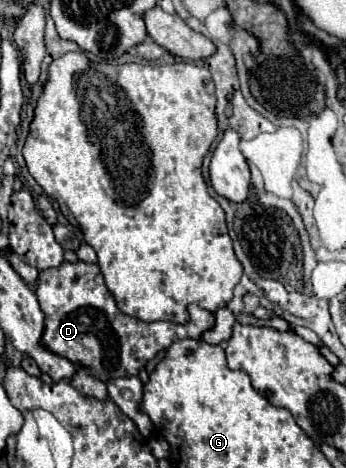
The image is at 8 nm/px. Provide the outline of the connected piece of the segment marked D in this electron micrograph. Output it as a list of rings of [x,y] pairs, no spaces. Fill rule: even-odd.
[[[63,262],[59,268],[39,272],[39,286],[35,292],[47,316],[43,344],[51,352],[69,358],[73,364],[91,368],[103,382],[111,378],[137,376],[139,370],[157,356],[157,352],[167,350],[173,342],[183,338],[201,340],[201,334],[211,330],[215,324],[215,314],[199,308],[197,304],[189,304],[189,330],[179,324],[147,324],[127,316],[117,308],[115,296],[105,288],[99,266],[87,262]]]

